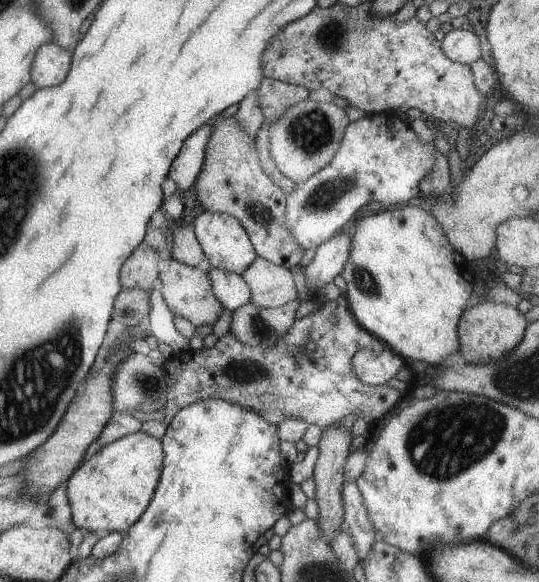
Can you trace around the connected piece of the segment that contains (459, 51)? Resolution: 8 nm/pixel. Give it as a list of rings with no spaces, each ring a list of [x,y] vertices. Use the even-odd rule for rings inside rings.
[[[452,29],[441,40],[444,54],[451,60],[465,65],[480,57],[480,40],[472,30]]]

